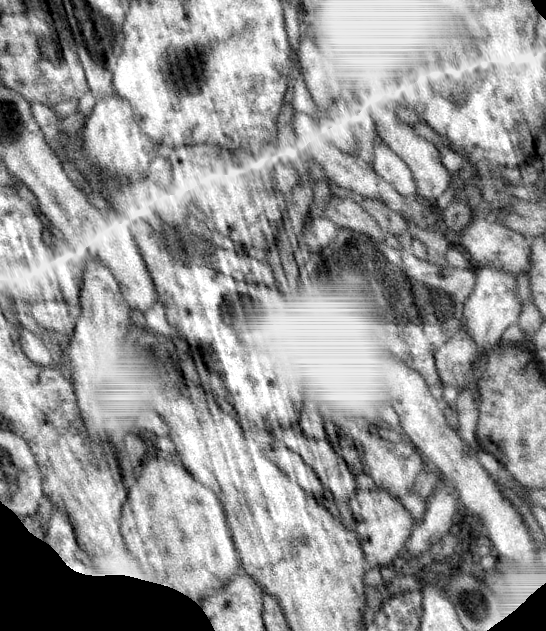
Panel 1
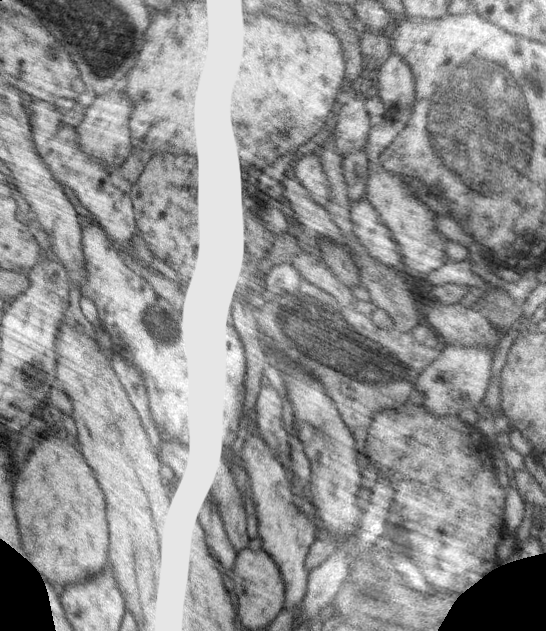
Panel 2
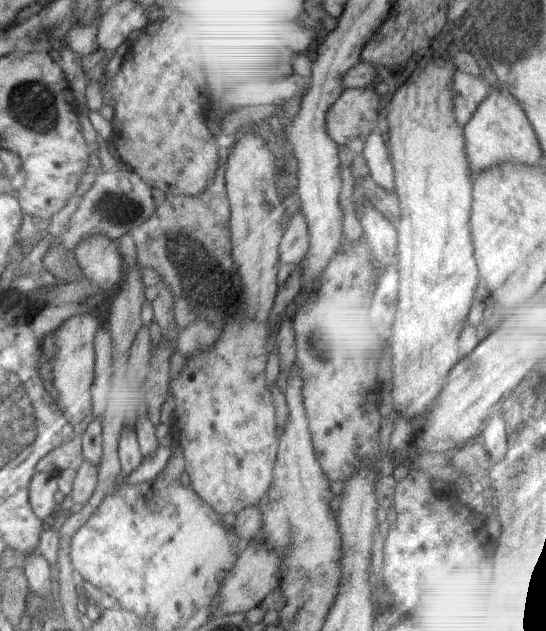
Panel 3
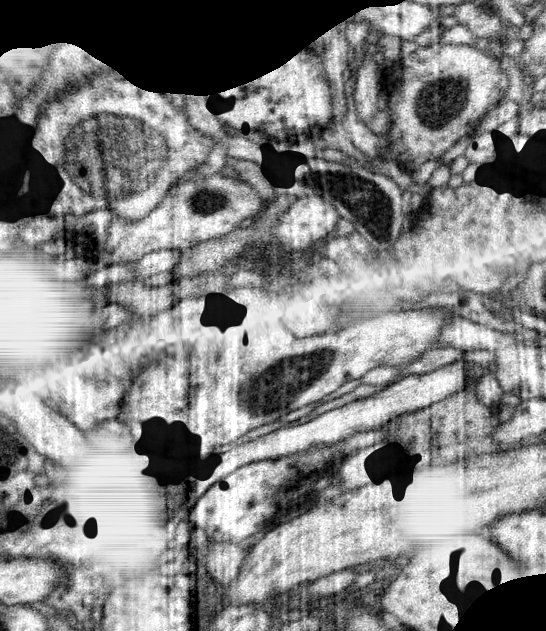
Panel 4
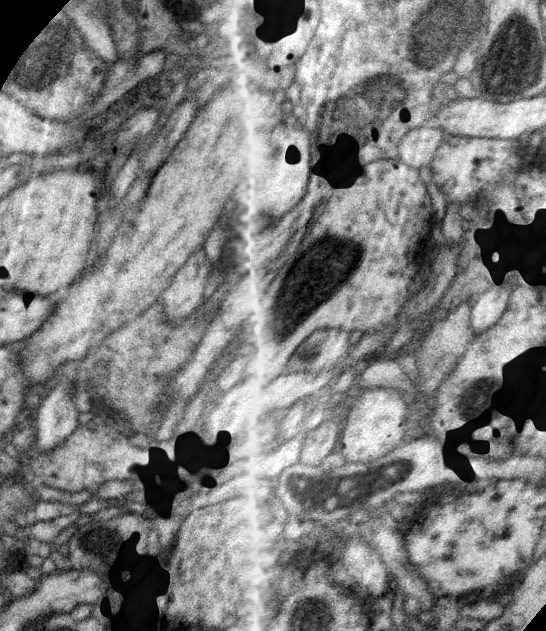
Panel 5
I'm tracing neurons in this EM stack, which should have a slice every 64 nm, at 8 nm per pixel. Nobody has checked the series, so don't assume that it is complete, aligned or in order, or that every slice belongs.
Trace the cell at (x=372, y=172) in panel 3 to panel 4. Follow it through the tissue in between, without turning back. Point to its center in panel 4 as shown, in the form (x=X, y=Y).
(x=538, y=415)

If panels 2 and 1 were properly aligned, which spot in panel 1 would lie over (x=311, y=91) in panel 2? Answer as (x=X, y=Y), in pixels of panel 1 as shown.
(x=261, y=36)

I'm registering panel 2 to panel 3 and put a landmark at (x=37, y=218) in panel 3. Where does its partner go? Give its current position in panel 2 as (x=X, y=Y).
(x=531, y=332)

